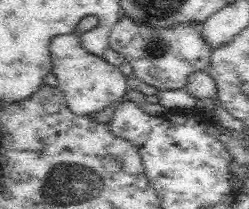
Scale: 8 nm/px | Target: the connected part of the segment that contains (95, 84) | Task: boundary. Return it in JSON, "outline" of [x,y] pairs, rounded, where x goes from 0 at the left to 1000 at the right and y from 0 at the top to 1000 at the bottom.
{"outline":[[[233,167],[209,187],[209,215],[201,215],[201,278],[205,278],[205,335],[213,354],[233,373],[233,421],[269,483],[277,522],[301,550],[353,555],[386,541],[406,541],[430,512],[446,502],[474,502],[490,488],[490,464],[510,455],[510,392],[494,344],[466,316],[434,301],[410,273],[361,258],[329,201],[321,201],[321,172],[305,167]]]}

